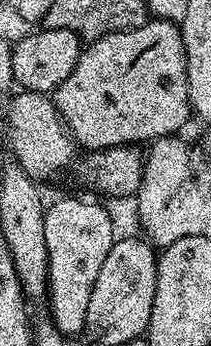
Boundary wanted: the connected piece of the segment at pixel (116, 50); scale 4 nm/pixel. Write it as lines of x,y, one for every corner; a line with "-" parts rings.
149,18
148,22
129,31
119,31
93,39
81,50
78,65
54,92
54,102
69,135
89,152
108,147
151,144
153,139
176,135
188,119
193,118
188,96
186,53
179,26
171,19

